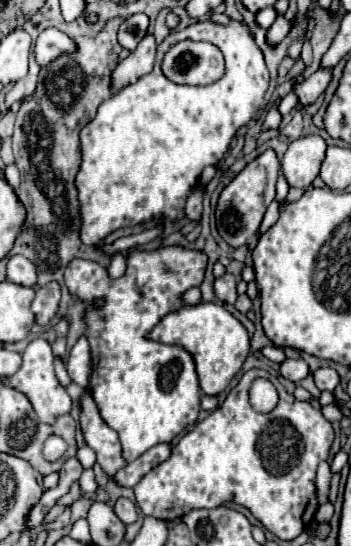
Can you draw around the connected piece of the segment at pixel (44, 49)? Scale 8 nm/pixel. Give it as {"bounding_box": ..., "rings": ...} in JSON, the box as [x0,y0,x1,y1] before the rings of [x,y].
{"bounding_box":[34,27,76,67],"rings":[[[50,27],[40,33],[34,53],[36,53],[38,65],[44,67],[44,65],[52,63],[56,57],[60,57],[64,53],[72,53],[72,49],[76,49],[76,43],[66,33]]]}

